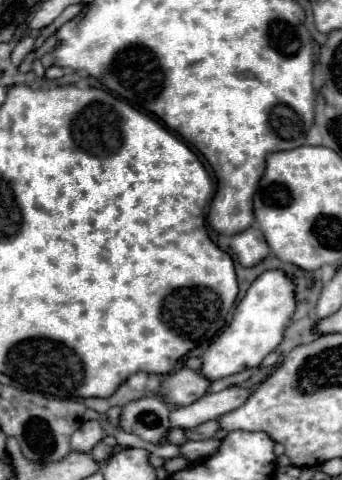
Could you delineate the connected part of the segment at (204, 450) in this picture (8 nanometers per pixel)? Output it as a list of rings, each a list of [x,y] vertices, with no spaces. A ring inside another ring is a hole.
[[[216,438],[202,440],[202,442],[188,442],[182,446],[182,456],[192,462],[202,462],[208,456],[216,454],[218,448],[220,448],[220,440],[216,440]]]

